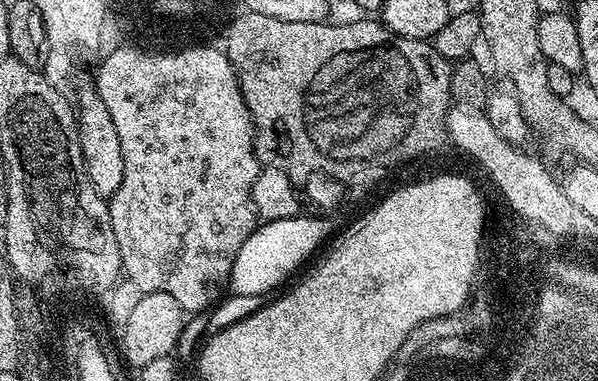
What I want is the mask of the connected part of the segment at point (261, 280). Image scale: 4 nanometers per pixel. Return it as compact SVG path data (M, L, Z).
M298 214L291 219L273 220L260 224L254 229L240 251L237 252L235 264L229 276L228 290L231 295L267 295L274 292L279 285L284 286L285 282L313 253L320 250L321 241L327 238L332 232L332 224L325 218L316 215L305 217L306 214Z

